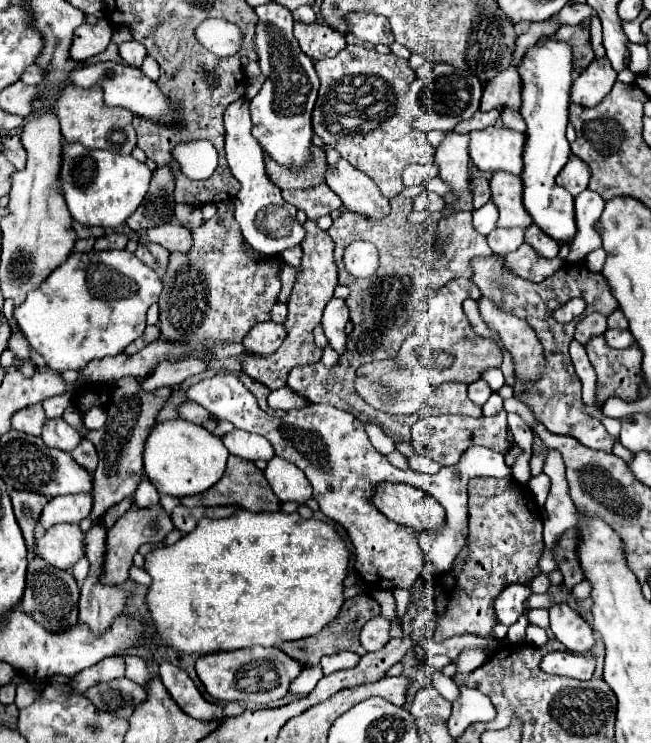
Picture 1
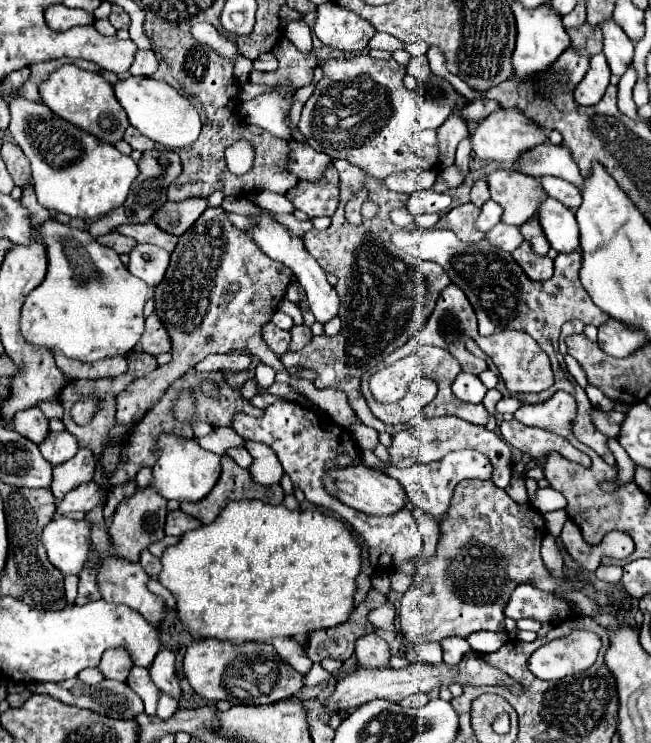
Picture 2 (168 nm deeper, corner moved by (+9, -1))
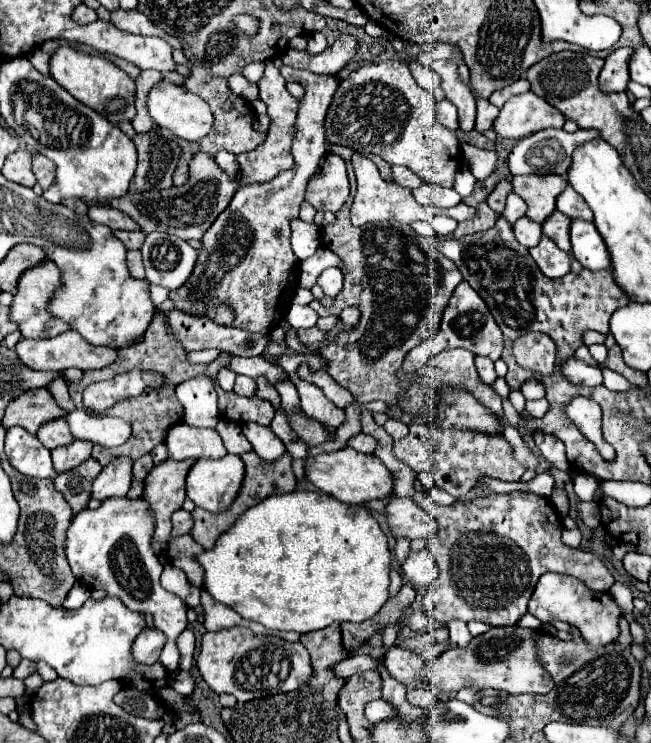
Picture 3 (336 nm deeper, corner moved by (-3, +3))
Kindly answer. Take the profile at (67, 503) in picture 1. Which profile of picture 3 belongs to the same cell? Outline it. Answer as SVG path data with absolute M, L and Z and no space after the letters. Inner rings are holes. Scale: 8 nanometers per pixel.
M114 460L92 482L92 498L106 500L112 496L126 496L132 480L132 460Z

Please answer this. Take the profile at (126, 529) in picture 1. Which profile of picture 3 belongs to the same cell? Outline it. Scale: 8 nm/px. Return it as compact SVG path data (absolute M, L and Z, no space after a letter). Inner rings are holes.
M166 460L152 468L152 472L144 480L144 496L142 500L148 502L148 510L154 516L154 534L152 534L152 550L156 556L162 556L168 544L168 532L172 530L170 516L172 512L182 508L186 498L184 490L184 476L194 460Z

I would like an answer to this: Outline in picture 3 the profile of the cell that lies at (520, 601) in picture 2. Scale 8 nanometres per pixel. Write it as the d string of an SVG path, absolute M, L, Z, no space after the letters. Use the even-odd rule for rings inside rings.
M544 574L540 576L534 594L528 602L528 612L536 616L542 622L552 622L552 620L562 620L572 626L576 626L588 644L590 650L594 648L604 648L610 646L618 640L618 620L622 616L618 604L608 592L592 592L584 586L584 582L564 576L564 574Z

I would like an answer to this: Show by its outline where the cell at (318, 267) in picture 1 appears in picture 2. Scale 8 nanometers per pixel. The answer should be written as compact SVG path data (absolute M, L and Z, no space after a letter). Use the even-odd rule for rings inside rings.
M294 326L290 332L292 332L292 342L290 342L292 352L302 350L312 338L312 330L308 326Z

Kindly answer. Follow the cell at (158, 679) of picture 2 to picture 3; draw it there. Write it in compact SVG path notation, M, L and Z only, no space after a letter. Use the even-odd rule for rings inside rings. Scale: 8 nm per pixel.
M184 630L178 640L176 640L176 646L180 650L180 670L188 672L192 668L192 662L194 662L194 634L190 630Z

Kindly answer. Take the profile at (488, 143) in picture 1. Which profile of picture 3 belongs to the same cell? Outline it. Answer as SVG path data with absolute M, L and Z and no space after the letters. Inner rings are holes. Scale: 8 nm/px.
M534 92L514 96L504 104L500 116L494 120L494 132L506 140L522 140L542 128L562 128L564 116L548 106L544 98Z

